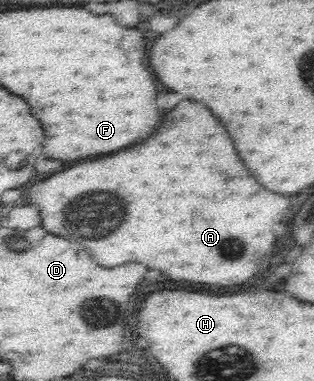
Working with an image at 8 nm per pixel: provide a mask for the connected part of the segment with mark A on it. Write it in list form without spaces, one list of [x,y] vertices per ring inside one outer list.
[[[182,101],[170,113],[188,115],[168,115],[146,141],[50,175],[30,189],[27,201],[40,212],[41,226],[48,233],[84,245],[100,267],[134,261],[148,269],[160,269],[174,281],[220,287],[244,283],[260,271],[260,263],[272,253],[276,237],[270,231],[276,217],[290,207],[290,199],[264,189],[250,175],[232,147],[232,137],[206,107]]]

